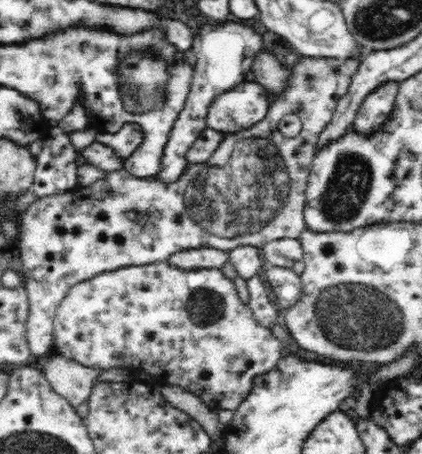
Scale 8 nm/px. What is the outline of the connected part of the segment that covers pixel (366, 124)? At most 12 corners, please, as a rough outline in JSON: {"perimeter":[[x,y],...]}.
{"perimeter":[[399,83],[369,93],[352,128],[374,136],[391,117]]}

